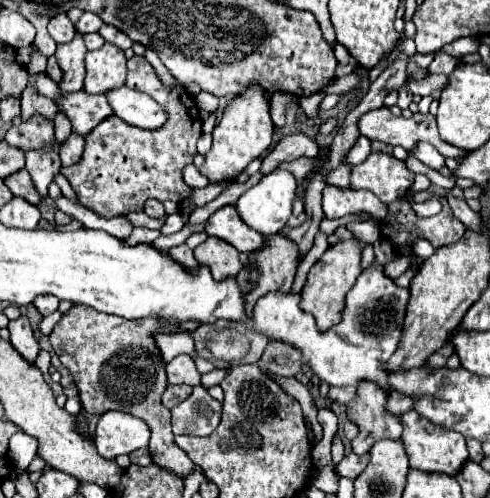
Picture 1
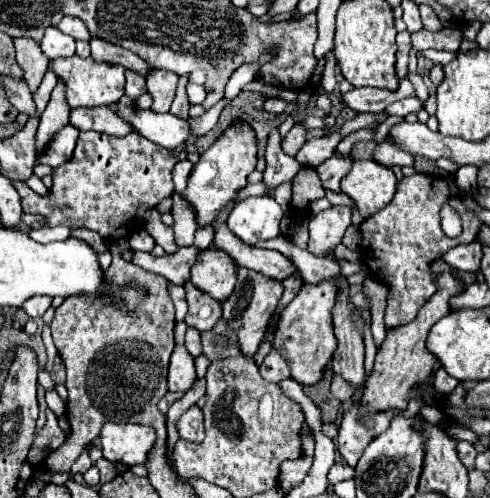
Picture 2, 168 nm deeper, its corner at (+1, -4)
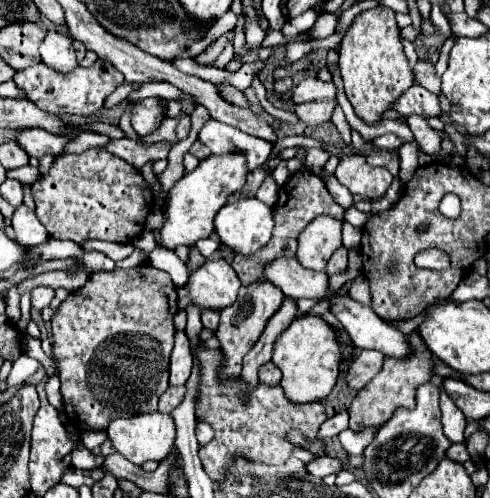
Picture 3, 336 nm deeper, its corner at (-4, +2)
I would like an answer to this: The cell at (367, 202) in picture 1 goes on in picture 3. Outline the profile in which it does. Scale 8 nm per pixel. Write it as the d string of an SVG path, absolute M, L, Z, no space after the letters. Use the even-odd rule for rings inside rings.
M321 214L307 224L307 228L299 236L297 260L311 270L323 272L331 252L341 246L341 226L343 220Z

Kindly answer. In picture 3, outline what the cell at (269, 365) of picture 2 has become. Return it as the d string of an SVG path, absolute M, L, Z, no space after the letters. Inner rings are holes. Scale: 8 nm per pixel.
M267 362L259 368L259 380L265 384L277 384L281 380L281 370L273 362Z

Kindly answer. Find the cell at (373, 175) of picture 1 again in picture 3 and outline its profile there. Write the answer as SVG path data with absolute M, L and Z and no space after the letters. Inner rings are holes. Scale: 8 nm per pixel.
M361 154L343 156L335 176L351 190L351 194L359 194L361 198L381 198L393 182L389 170L369 166Z

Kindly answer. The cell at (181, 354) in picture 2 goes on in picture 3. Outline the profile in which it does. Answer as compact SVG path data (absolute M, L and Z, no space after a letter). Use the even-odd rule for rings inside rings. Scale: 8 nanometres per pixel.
M181 330L175 334L175 348L170 357L169 384L171 386L185 385L193 366L193 354L191 344L187 340L187 334Z

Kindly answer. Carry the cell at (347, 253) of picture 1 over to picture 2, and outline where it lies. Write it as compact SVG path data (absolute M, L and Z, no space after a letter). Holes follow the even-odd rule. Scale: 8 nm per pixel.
M334 282L302 286L298 296L282 310L278 328L274 332L272 346L280 350L282 358L290 366L290 376L302 386L314 386L316 382L322 380L322 372L336 350L336 338L332 332L332 306L336 302L334 286L336 286Z

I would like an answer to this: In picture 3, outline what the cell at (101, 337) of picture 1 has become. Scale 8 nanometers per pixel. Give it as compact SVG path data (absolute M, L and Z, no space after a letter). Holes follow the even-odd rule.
M139 264L129 270L99 270L89 276L83 288L71 292L69 298L61 302L51 320L51 334L53 352L59 360L65 414L71 424L91 424L91 430L105 430L111 420L137 414L137 406L141 406L143 412L157 410L157 400L169 386L169 356L175 338L175 314L177 286L165 270L157 270L151 264Z

